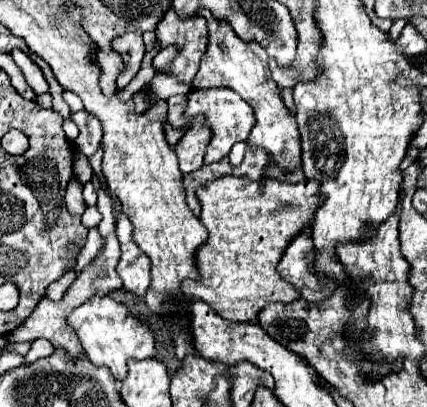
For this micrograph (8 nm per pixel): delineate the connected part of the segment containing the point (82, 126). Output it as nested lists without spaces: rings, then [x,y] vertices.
[[[80,110],[76,114],[70,116],[70,120],[78,126],[80,136],[76,138],[80,150],[86,154],[86,158],[92,158],[100,146],[100,138],[102,138],[102,126],[98,122],[98,118],[94,118],[92,114]]]

